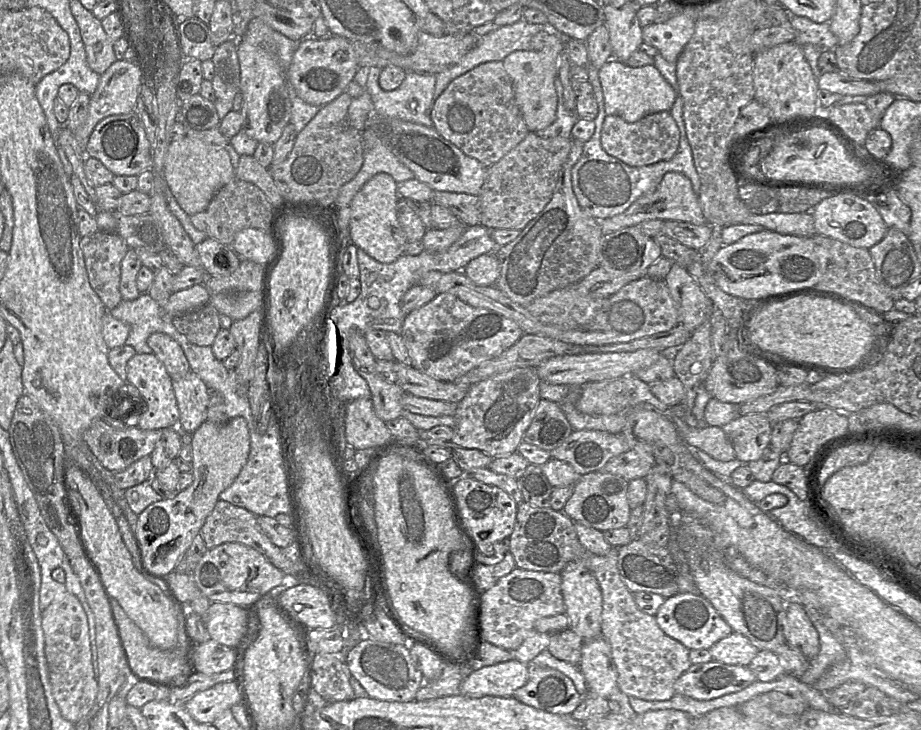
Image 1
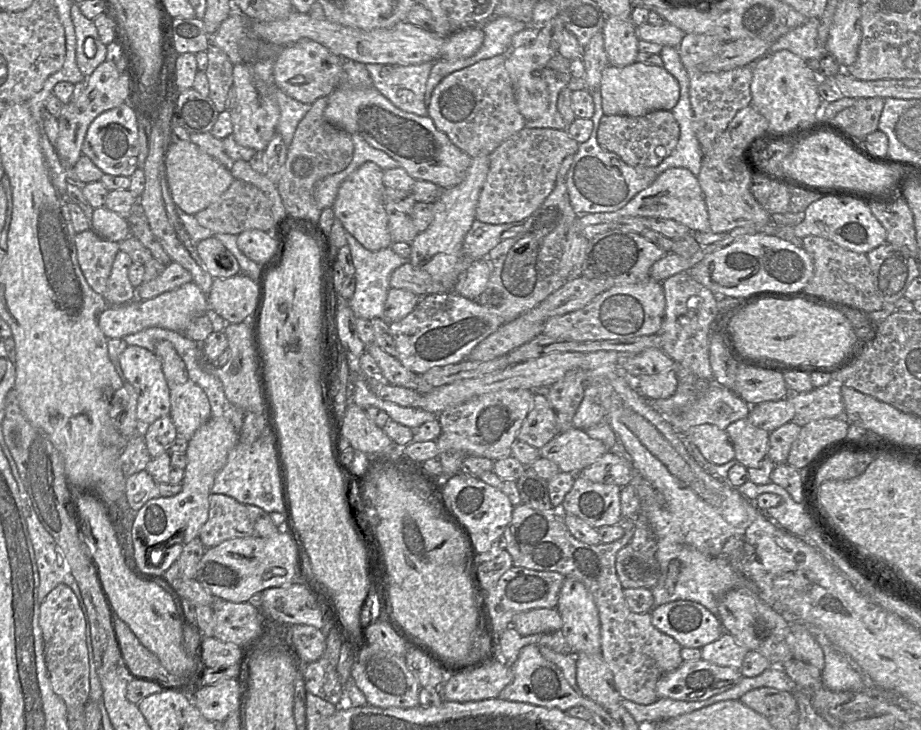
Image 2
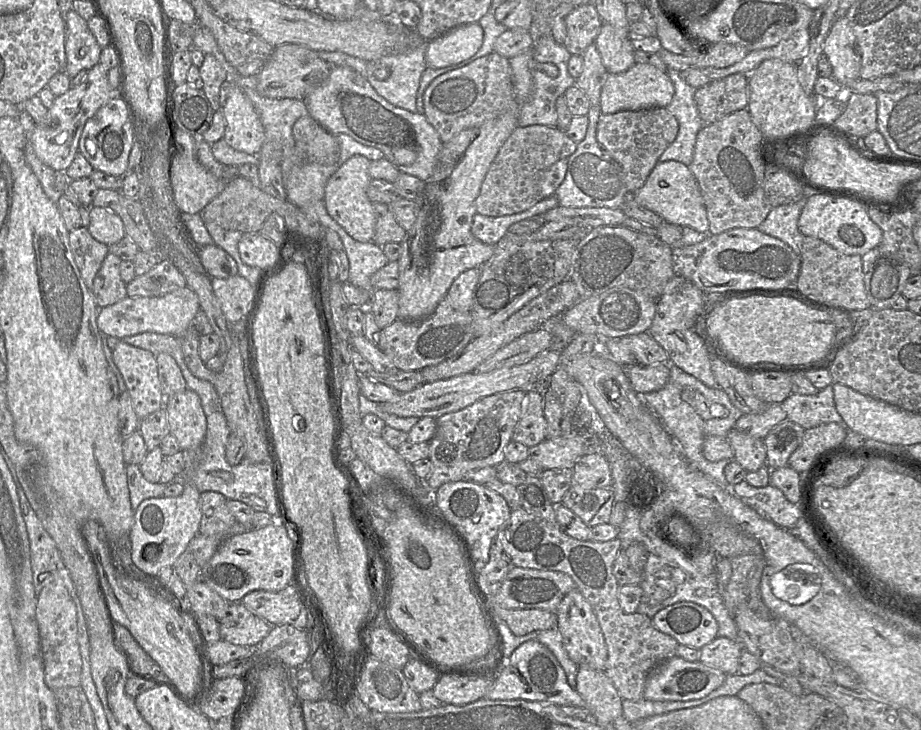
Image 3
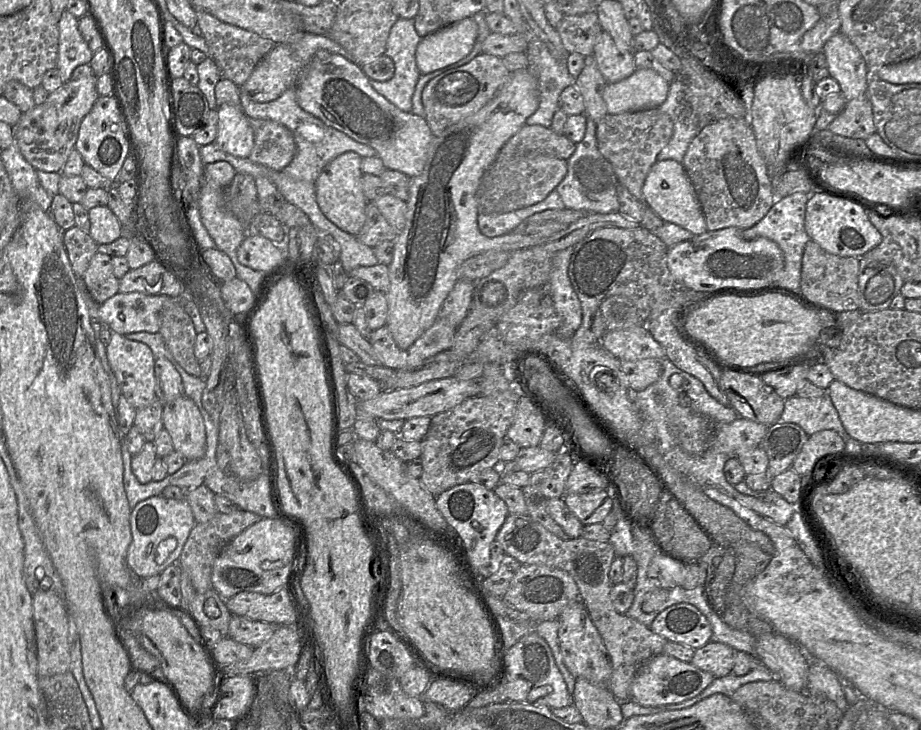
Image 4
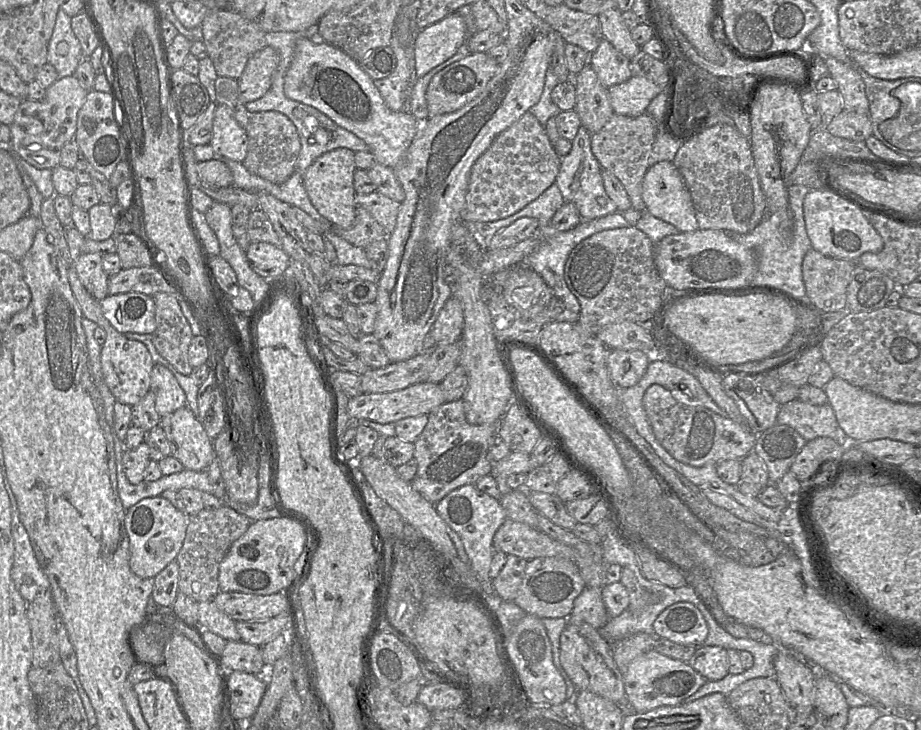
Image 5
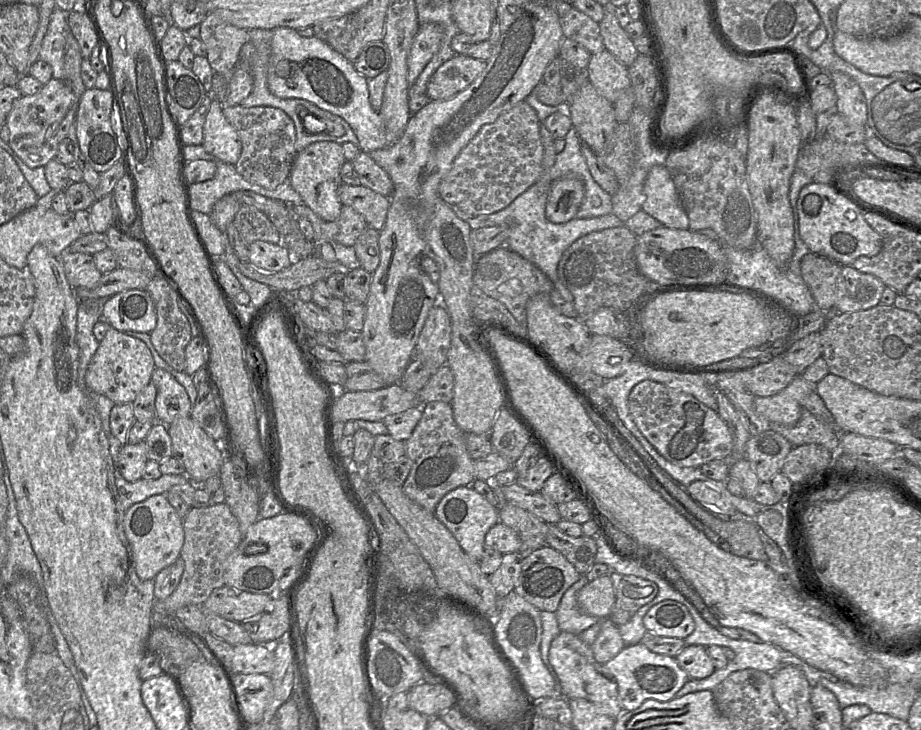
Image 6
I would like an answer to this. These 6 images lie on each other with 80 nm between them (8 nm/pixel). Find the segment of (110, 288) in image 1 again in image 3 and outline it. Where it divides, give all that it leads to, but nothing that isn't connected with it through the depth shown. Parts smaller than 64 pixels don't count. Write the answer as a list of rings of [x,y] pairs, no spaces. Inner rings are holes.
[[[86,227],[70,231],[69,244],[80,274],[91,290],[95,276],[109,253],[109,248],[94,239]]]

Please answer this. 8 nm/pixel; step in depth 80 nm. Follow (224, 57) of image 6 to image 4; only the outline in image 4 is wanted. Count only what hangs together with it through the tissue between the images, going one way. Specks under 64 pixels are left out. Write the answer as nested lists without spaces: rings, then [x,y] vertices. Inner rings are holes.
[[[197,10],[197,25],[210,51],[210,56],[222,77],[234,82],[239,87],[250,77],[257,64],[266,56],[276,44],[269,38],[257,33],[219,20],[211,13]]]

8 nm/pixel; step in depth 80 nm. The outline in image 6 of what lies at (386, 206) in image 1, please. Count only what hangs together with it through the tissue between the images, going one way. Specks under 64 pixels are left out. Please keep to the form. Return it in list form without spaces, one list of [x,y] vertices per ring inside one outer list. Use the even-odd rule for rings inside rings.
[[[318,141],[297,153],[290,171],[289,184],[300,195],[304,204],[319,218],[327,222],[336,221],[343,207],[338,196],[338,189],[342,184],[340,170],[345,162],[346,159],[340,144]]]

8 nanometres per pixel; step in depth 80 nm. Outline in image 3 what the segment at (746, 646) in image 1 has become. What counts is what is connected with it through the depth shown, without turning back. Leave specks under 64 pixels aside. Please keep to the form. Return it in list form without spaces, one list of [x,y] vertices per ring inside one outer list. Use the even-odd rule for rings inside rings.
[[[717,636],[699,649],[699,661],[727,676],[731,676],[738,672],[739,659],[743,650],[738,641]]]

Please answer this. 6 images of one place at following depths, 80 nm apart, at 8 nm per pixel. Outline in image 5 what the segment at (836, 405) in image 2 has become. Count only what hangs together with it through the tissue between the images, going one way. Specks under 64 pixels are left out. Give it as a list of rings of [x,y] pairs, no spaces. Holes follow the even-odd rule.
[[[794,399],[780,407],[776,423],[793,428],[806,442],[818,437],[829,437],[843,445],[849,438],[839,426],[829,403],[812,405]]]

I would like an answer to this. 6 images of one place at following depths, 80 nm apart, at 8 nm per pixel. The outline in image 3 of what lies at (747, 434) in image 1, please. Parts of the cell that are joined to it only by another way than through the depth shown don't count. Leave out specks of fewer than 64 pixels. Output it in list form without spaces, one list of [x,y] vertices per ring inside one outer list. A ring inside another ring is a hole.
[[[735,428],[727,434],[733,459],[746,471],[755,472],[766,464],[767,455],[764,440],[742,433]]]

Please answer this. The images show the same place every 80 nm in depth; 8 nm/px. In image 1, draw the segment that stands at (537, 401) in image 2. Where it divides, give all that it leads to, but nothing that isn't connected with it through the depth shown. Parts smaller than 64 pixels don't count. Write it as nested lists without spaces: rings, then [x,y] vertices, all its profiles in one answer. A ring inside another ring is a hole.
[[[541,398],[523,441],[550,452],[573,431],[560,404]]]

